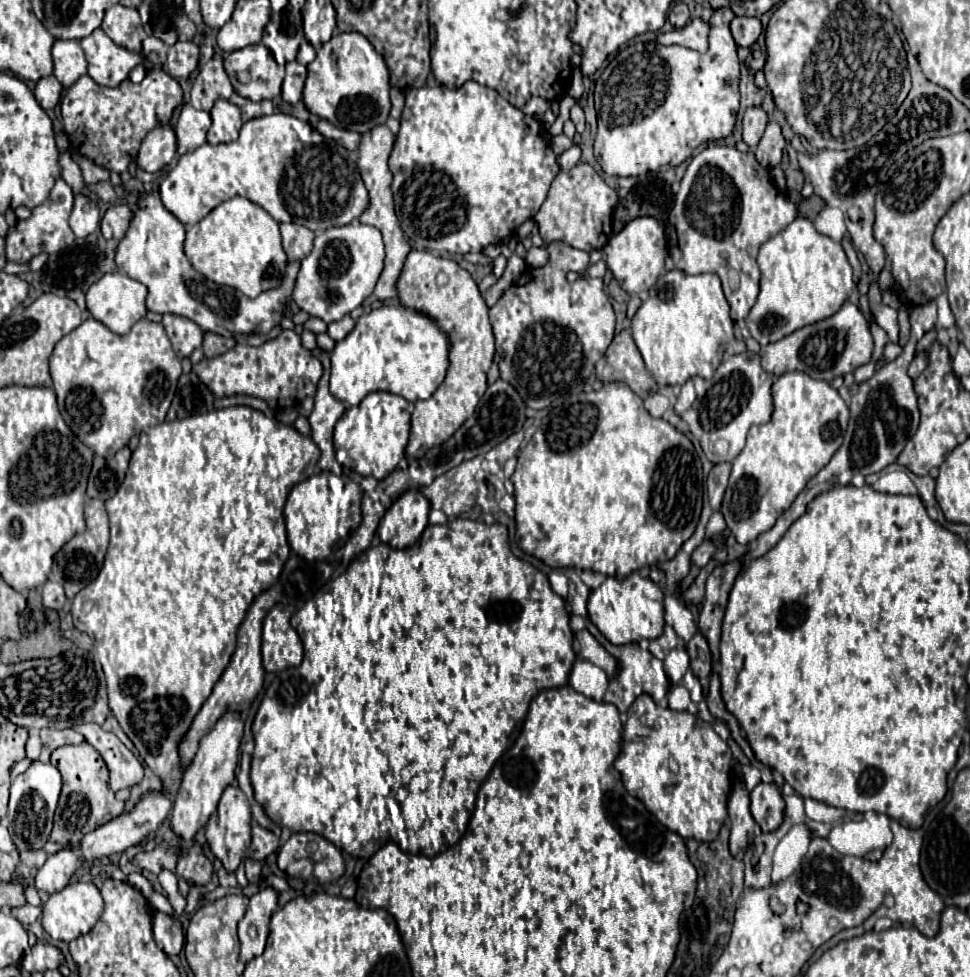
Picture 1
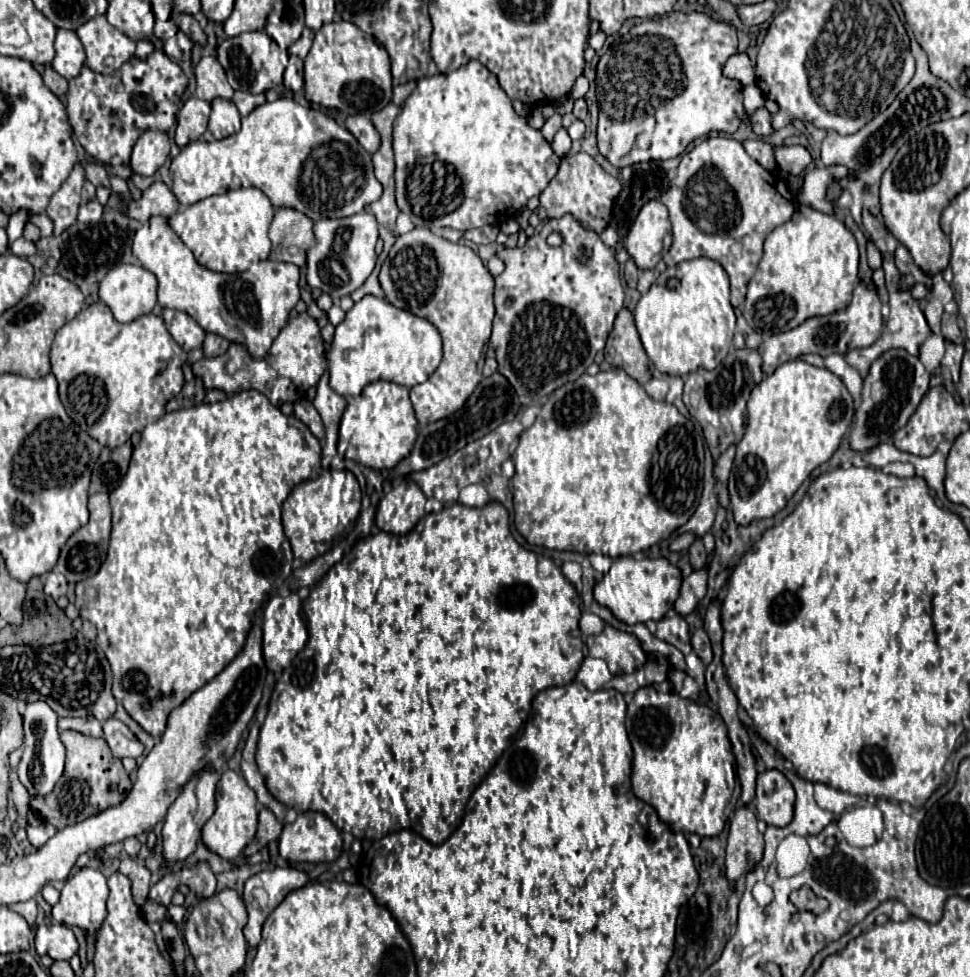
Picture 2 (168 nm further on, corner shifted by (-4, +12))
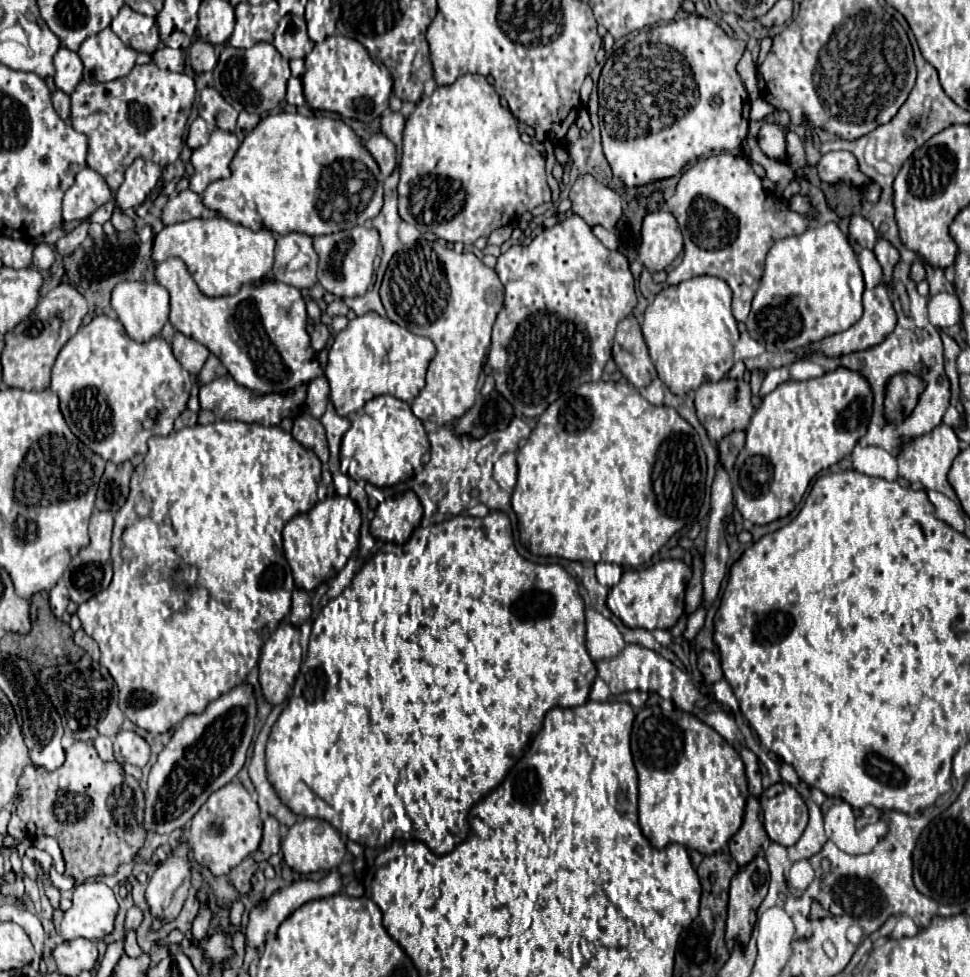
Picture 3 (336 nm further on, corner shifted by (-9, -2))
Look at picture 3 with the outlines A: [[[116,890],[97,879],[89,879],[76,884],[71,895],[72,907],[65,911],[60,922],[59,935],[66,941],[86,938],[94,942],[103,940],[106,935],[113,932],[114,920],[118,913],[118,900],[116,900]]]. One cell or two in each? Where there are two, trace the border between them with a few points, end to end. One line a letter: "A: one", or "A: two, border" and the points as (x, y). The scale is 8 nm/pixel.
A: one

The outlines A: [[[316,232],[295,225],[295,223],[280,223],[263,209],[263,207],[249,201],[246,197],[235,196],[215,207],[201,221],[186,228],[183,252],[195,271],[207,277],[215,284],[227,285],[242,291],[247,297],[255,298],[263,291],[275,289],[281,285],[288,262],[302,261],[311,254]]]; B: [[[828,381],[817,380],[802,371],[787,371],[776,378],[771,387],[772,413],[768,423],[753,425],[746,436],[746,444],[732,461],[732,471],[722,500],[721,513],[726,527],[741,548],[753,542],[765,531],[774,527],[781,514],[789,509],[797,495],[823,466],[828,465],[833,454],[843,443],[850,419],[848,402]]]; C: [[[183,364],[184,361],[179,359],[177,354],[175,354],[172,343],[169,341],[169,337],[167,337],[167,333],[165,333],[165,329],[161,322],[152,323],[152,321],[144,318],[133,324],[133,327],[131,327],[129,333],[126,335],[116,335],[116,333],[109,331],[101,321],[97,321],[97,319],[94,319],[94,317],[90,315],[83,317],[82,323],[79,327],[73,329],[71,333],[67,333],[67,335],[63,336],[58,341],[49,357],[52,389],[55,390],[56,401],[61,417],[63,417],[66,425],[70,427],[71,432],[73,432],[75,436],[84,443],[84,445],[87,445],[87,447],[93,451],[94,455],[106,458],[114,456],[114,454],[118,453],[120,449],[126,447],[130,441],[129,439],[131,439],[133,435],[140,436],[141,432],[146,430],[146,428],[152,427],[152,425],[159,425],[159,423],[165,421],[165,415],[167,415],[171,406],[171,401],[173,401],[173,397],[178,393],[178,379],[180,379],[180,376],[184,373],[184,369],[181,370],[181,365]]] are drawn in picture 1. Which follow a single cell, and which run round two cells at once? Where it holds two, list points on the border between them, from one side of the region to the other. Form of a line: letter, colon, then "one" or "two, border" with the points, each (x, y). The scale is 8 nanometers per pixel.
A: two, border (279, 224), (280, 243), (287, 262)
B: one
C: one

